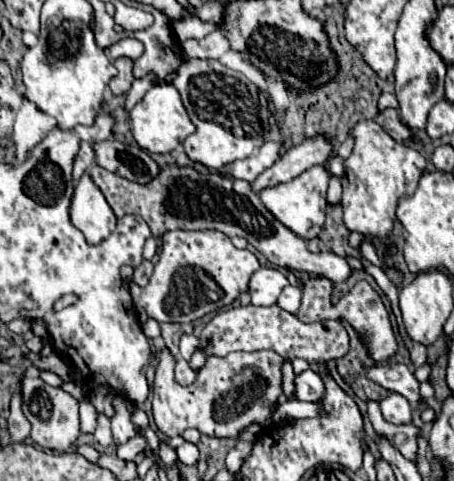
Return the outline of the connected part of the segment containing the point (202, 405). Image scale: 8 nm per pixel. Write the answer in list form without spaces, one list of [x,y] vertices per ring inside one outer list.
[[[163,347],[159,351],[157,359],[159,359],[159,365],[157,365],[155,383],[153,383],[153,419],[155,419],[155,425],[159,427],[159,431],[163,431],[167,437],[183,435],[185,429],[195,427],[199,433],[203,433],[207,437],[237,439],[243,433],[243,429],[253,423],[257,423],[261,427],[267,427],[273,423],[273,419],[271,419],[273,407],[279,403],[279,397],[283,395],[281,367],[285,363],[285,359],[281,355],[277,355],[275,351],[251,351],[251,353],[239,351],[239,353],[229,353],[227,357],[209,356],[205,365],[201,367],[201,371],[197,373],[195,387],[183,387],[175,381],[175,377],[173,377],[175,359],[167,347]]]

